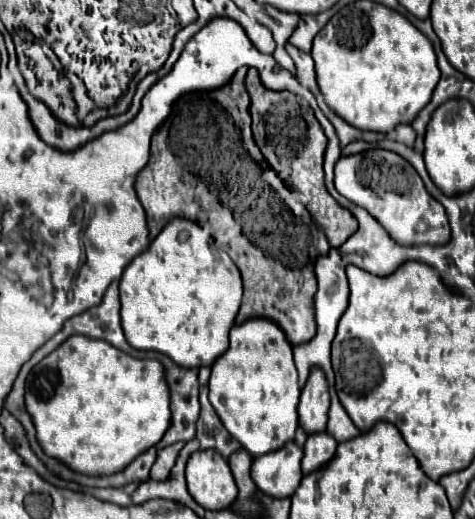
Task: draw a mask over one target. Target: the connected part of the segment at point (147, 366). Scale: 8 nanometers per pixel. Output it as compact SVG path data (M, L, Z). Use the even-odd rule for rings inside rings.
M70 336L26 378L26 410L46 456L86 476L112 476L156 446L170 424L170 396L158 360L138 360L104 340Z

